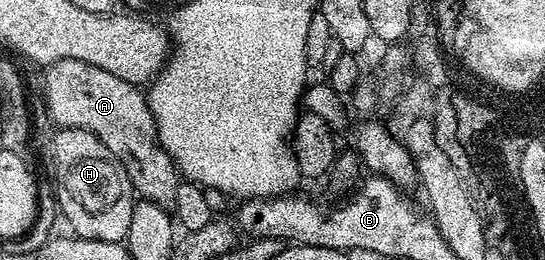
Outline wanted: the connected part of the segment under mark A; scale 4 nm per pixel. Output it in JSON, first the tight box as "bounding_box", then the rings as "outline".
{"bounding_box":[44,60,182,210],"outline":[[[60,60],[60,67],[46,72],[44,100],[57,129],[81,128],[94,135],[122,162],[139,199],[149,200],[169,210],[175,209],[182,173],[170,153],[160,145],[160,131],[148,105],[147,95],[137,85],[122,82],[90,62]]]}

